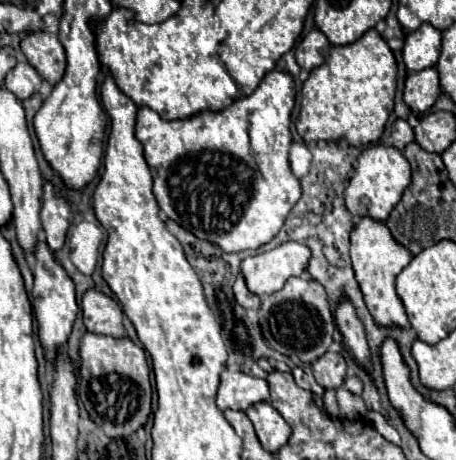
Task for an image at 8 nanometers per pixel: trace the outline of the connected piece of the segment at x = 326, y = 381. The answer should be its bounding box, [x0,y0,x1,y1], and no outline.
[313,351,345,389]

